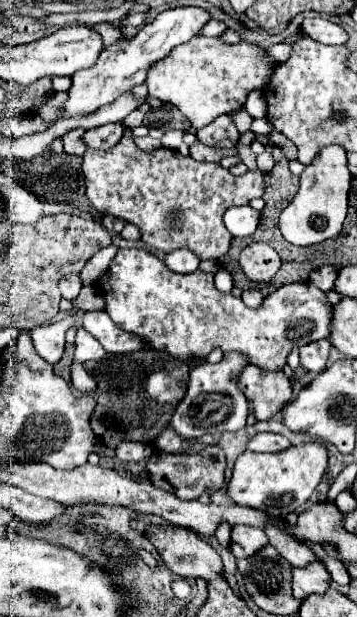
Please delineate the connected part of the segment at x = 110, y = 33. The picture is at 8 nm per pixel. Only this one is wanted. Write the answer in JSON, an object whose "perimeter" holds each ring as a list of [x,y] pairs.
{"perimeter":[[[99,23],[99,25],[93,25],[93,29],[101,33],[105,47],[107,47],[107,45],[111,45],[111,41],[115,43],[117,39],[121,39],[121,37],[123,37],[123,33],[121,33],[121,31],[117,31],[117,25],[111,25],[111,23]]]}

